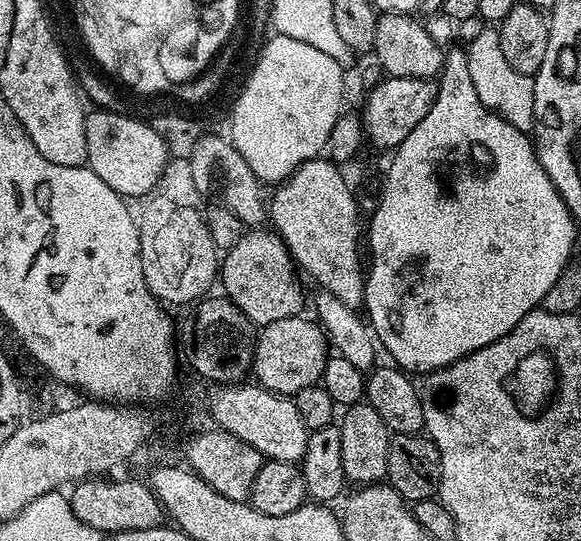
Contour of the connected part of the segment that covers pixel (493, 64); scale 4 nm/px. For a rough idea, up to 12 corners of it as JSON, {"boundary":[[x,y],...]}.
{"boundary":[[484,26],[466,45],[477,98],[517,130],[535,127],[531,76]]}

